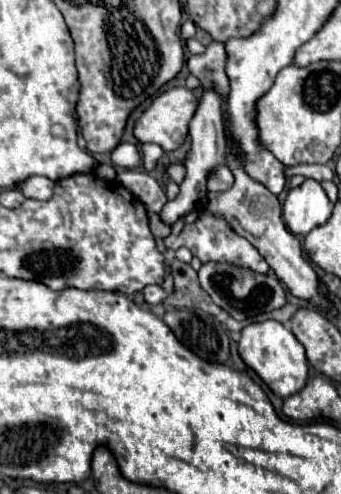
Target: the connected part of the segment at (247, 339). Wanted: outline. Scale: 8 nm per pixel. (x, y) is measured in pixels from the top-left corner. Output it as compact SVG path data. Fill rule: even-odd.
M263 321L251 323L243 327L239 341L239 355L247 367L251 367L279 397L291 397L305 387L307 381L307 357L303 345L295 339L295 335L285 329L279 321Z

